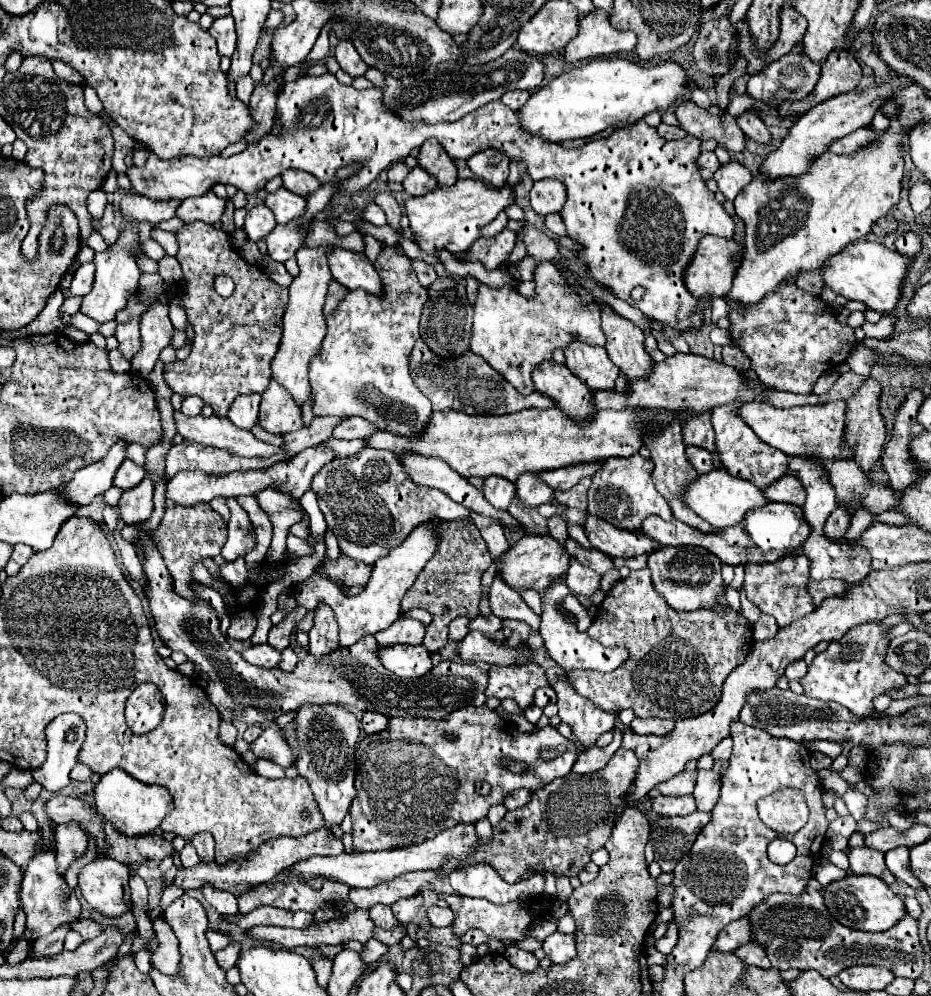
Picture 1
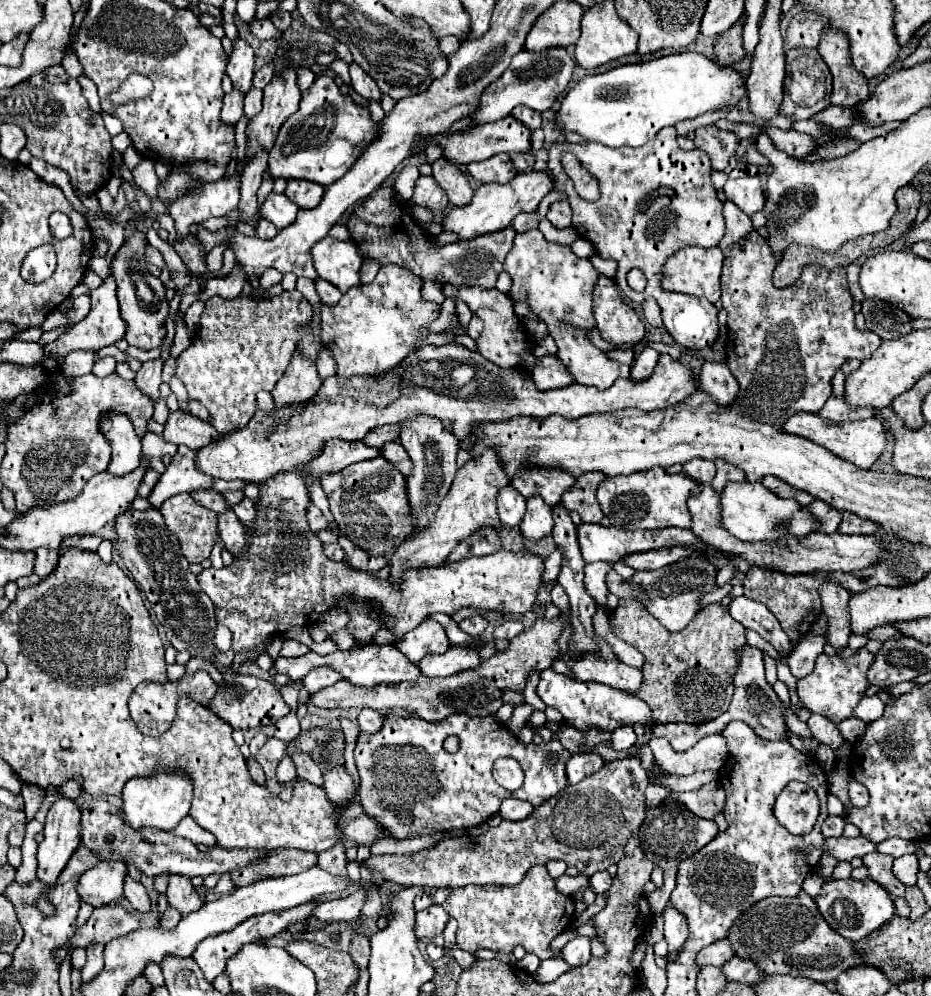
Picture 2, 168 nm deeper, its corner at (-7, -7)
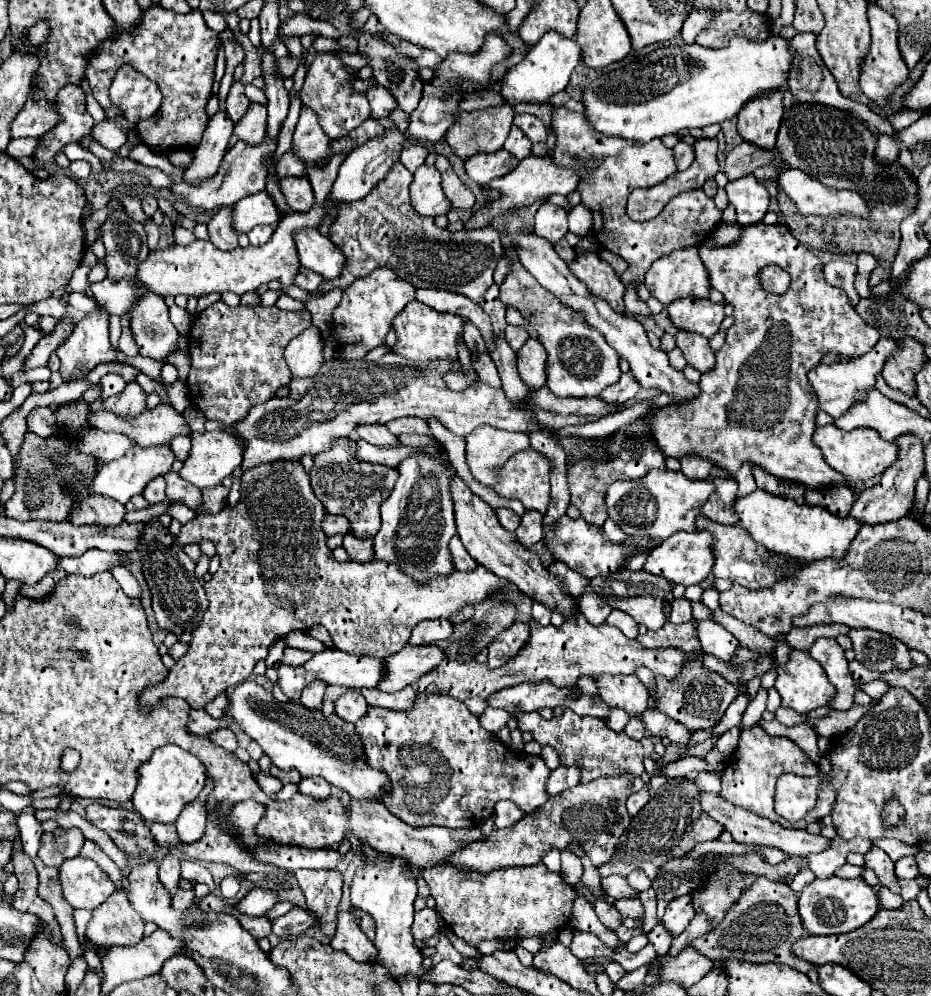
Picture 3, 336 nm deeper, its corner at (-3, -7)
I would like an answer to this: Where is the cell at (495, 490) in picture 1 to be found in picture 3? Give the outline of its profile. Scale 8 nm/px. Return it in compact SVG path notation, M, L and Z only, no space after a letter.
M498 508L496 514L498 514L500 524L502 524L506 530L512 530L512 532L514 532L514 530L518 528L518 524L520 524L520 516L518 516L514 510L510 510L510 508Z

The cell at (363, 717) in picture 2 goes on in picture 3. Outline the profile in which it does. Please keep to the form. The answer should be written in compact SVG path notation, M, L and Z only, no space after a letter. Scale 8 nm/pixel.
M350 690L344 696L340 696L334 702L334 706L336 706L336 714L350 724L356 724L358 720L362 720L368 710L364 696L360 692L350 692Z

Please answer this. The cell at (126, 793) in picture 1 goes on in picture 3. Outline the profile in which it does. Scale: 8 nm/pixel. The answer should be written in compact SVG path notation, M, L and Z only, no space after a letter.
M166 744L162 748L156 748L154 754L150 756L150 760L146 760L138 768L138 784L136 784L136 790L132 796L132 804L134 804L134 810L138 814L142 814L142 818L150 824L152 822L174 824L178 814L182 812L182 808L188 802L198 798L204 784L206 784L204 764L190 752L186 752L174 744Z

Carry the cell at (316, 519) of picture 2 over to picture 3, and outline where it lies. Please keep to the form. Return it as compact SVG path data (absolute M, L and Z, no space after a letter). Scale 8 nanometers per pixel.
M326 514L322 520L322 530L326 536L334 536L334 534L348 534L350 532L350 524L344 516L332 516Z

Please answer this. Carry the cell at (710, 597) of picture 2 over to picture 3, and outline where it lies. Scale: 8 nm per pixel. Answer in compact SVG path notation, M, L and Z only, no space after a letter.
M676 598L672 600L672 610L670 610L670 622L686 622L692 618L692 602L688 598Z

